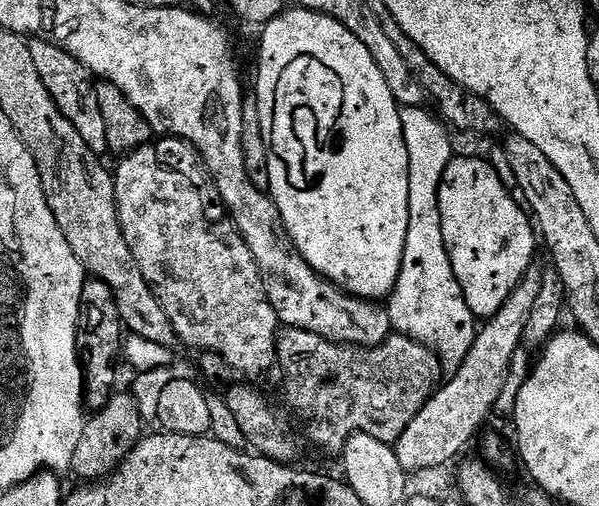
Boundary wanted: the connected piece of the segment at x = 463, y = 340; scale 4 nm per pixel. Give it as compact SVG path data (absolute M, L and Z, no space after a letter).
M425 107L402 108L400 114L400 126L404 126L404 146L408 146L408 238L404 242L404 258L400 274L396 278L396 286L388 297L390 327L399 336L407 336L433 348L438 359L442 361L443 369L453 374L458 371L464 358L468 358L468 350L472 350L476 318L460 290L460 282L456 282L456 274L452 270L440 226L440 182L444 178L444 170L448 170L450 165L451 160L446 157L446 147L452 143L452 137L449 136L451 133L447 125L433 111L426 111Z

